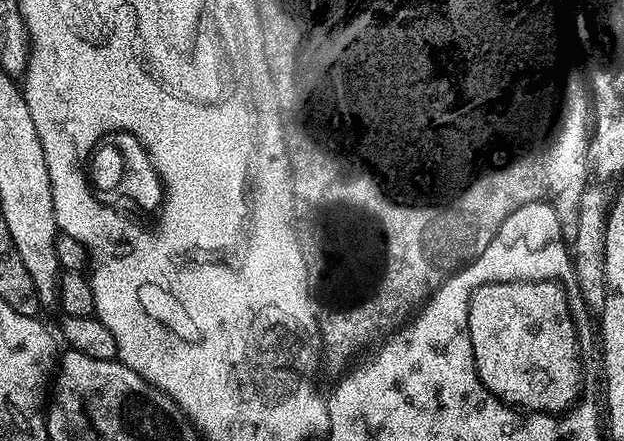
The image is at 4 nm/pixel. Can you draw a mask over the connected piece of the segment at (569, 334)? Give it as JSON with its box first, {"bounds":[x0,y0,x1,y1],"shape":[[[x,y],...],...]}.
{"bounds":[468,281,586,414],"shape":[[[495,281],[472,292],[468,305],[468,330],[480,382],[498,400],[529,413],[563,414],[572,408],[585,388],[586,370],[580,352],[581,338],[576,337],[570,298],[558,281]]]}

